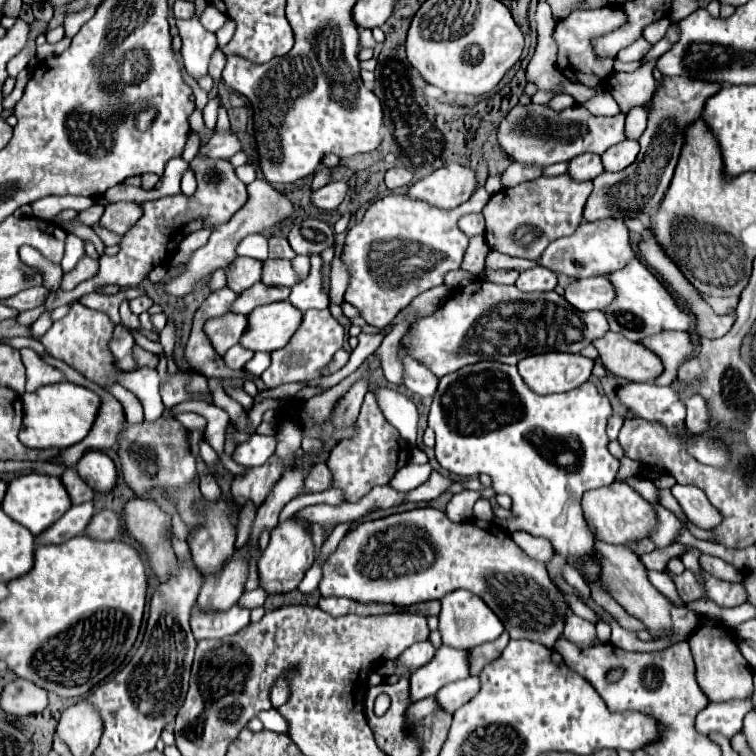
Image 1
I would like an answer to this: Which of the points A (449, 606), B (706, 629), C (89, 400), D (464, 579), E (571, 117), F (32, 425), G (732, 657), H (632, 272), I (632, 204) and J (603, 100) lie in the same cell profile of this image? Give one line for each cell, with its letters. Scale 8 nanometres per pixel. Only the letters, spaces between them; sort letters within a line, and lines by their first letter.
A
B G
C F
D
E
H
I
J

